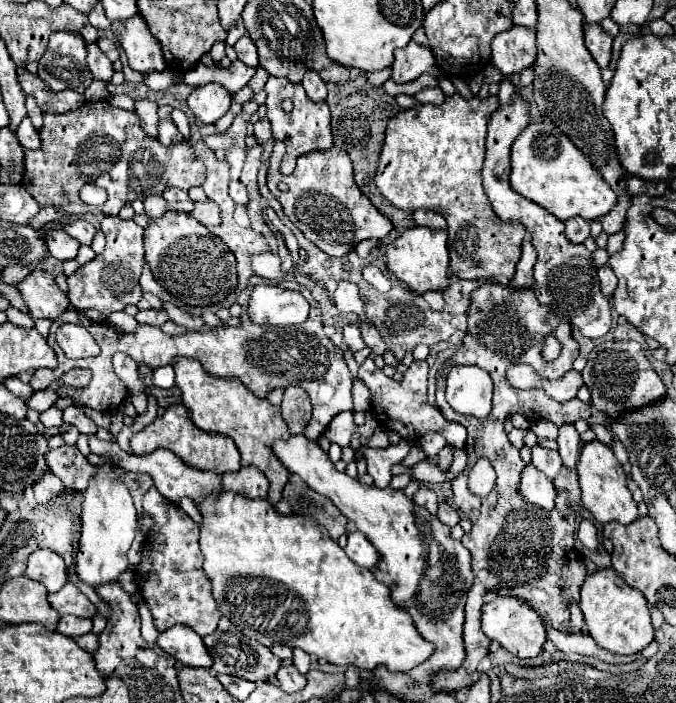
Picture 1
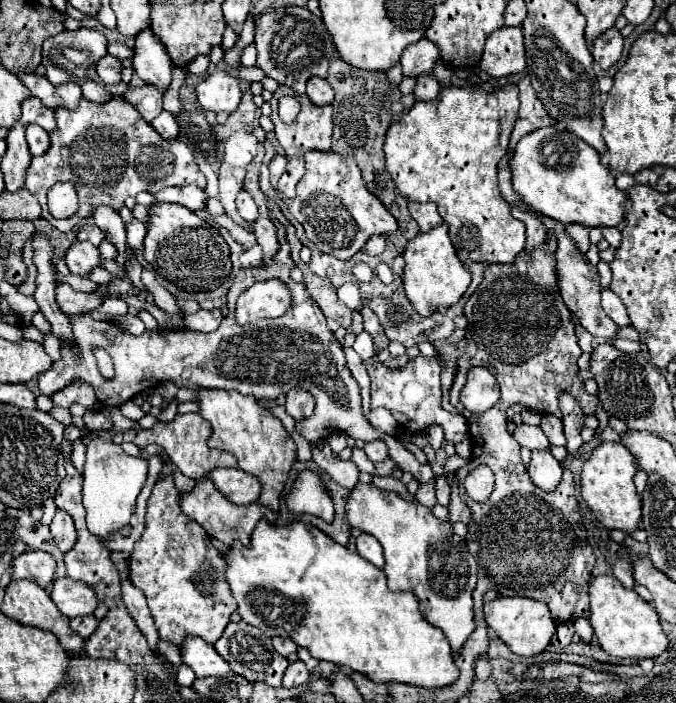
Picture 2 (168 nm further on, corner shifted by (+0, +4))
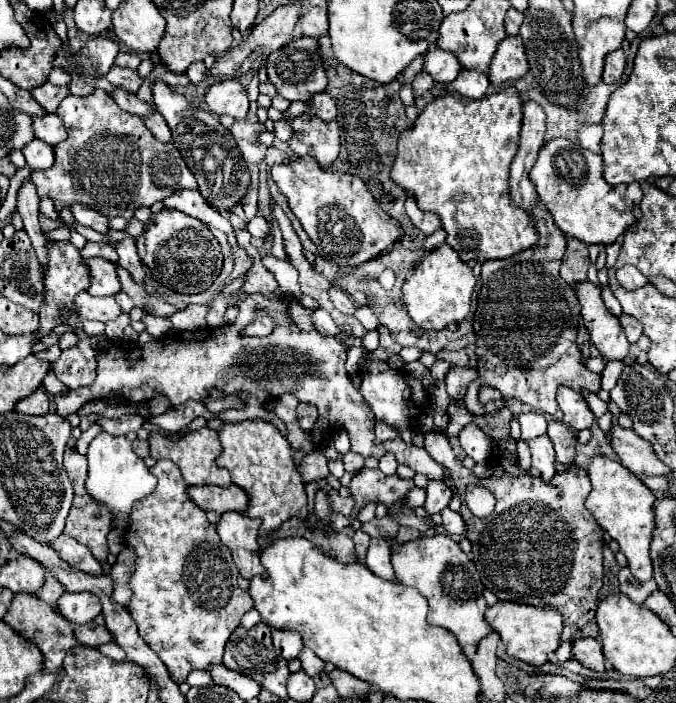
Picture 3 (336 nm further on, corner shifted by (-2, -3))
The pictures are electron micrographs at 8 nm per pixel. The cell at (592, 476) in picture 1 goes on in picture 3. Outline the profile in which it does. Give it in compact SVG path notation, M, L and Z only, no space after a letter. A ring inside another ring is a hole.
M604 456L592 458L588 464L588 476L592 480L592 492L586 498L586 508L598 522L598 526L618 542L620 552L628 558L630 572L636 580L646 582L652 578L652 560L650 560L650 542L652 532L656 530L654 522L654 500L650 488L646 488L640 478L636 478L620 462Z

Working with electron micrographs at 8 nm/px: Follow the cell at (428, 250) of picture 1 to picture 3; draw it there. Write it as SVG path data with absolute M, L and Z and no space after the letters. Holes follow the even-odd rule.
M442 244L418 262L416 272L402 286L402 298L410 318L420 328L444 330L448 324L460 324L468 316L474 286L476 278L472 274L472 268L466 262L462 262L460 256L448 244Z

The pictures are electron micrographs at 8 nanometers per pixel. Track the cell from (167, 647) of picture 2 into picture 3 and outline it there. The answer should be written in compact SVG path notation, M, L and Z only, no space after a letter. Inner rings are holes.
M190 672L188 684L190 686L208 686L212 684L212 676L208 672Z

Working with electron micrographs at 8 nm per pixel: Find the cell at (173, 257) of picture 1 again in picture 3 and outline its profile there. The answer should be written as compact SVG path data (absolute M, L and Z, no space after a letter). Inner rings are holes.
M164 208L150 218L152 220L144 228L144 232L136 238L136 248L142 264L148 266L152 278L178 294L198 294L210 288L210 284L222 270L222 252L208 226L170 208Z

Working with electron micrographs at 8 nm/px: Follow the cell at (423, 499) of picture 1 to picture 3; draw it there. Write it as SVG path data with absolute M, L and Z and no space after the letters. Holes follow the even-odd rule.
M430 482L428 488L426 488L428 496L426 496L426 504L424 504L424 510L428 514L436 514L436 512L442 512L448 502L452 500L452 490L444 484L444 482Z

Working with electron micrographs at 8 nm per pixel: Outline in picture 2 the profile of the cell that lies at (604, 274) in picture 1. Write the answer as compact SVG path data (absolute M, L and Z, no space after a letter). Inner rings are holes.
M610 287L602 289L602 309L606 311L606 315L608 315L608 317L618 325L618 327L630 323L624 303L620 301L620 297L618 297Z

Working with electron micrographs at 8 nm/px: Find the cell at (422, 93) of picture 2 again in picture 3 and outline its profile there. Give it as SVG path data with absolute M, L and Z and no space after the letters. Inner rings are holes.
M420 72L420 74L414 76L414 80L412 80L414 96L420 96L420 94L424 94L426 90L432 90L432 88L434 88L434 80L432 80L432 76L428 76L426 72Z

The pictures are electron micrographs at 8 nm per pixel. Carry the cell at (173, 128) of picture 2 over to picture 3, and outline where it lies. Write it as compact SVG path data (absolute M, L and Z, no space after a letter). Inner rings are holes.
M154 110L150 116L144 116L142 120L144 120L146 128L150 128L152 134L154 134L160 142L168 142L168 140L172 138L172 136L170 136L170 128L168 128L166 120L160 116L160 112Z

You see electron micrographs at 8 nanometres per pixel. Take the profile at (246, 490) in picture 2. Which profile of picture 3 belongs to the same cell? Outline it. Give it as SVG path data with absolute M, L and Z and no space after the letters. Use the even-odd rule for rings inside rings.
M234 484L220 488L220 486L188 486L188 498L194 500L206 512L226 514L226 512L242 512L248 506L244 490L236 488Z

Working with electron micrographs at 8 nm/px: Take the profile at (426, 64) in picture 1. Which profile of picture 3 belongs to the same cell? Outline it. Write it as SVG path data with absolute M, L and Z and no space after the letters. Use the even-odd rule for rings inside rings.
M440 48L430 50L426 54L426 62L424 62L424 70L440 84L448 84L452 80L456 80L456 76L460 74L462 66L456 58L456 54L452 52L444 52Z

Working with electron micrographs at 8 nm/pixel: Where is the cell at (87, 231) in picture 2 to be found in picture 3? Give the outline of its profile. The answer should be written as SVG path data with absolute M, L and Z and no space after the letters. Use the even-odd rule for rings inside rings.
M88 242L80 252L82 252L84 258L104 258L104 260L114 262L114 264L118 262L116 250L114 250L110 244L106 244L106 242L100 242L100 244L92 244L92 242Z

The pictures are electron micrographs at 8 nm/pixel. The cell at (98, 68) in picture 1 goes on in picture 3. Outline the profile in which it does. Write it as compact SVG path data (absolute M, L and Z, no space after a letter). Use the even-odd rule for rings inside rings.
M114 66L108 74L106 74L106 80L112 84L112 86L120 86L128 92L138 92L140 86L142 86L142 78L138 76L136 70L130 70L130 68L118 68Z

